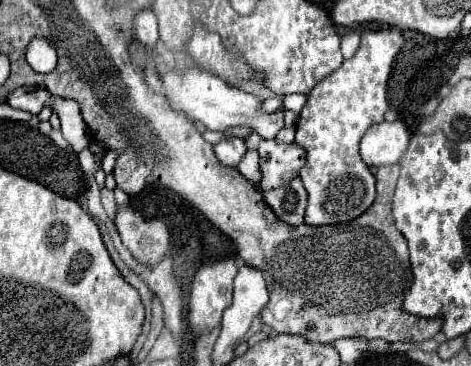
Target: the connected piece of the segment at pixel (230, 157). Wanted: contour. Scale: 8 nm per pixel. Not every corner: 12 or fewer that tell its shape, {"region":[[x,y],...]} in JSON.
{"region":[[241,137],[213,145],[221,165],[237,167],[247,147]]}

